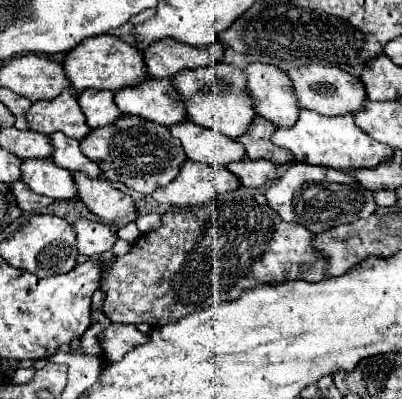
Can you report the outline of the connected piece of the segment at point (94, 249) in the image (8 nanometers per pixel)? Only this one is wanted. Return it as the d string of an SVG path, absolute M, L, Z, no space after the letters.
M80 219L74 225L76 237L78 237L78 251L82 255L94 255L94 253L104 253L110 251L116 243L116 233L104 225L104 223L96 223L90 219Z

